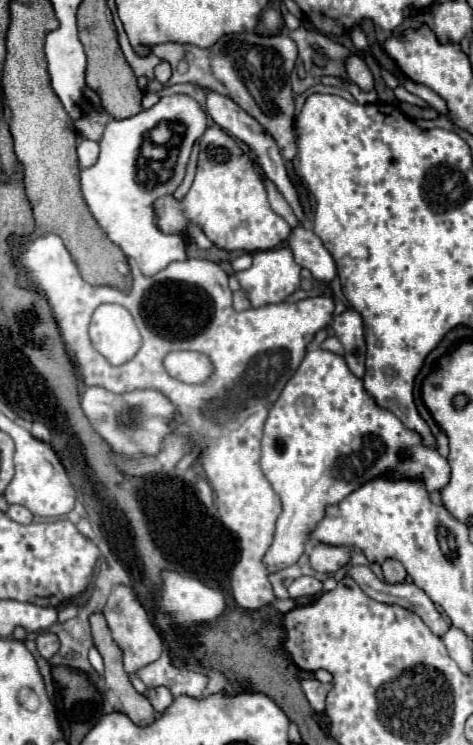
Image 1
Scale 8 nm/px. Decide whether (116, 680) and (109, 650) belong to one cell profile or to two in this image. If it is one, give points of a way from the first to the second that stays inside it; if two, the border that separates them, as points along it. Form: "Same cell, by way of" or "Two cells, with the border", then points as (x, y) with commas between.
Same cell, by way of (110, 665)

